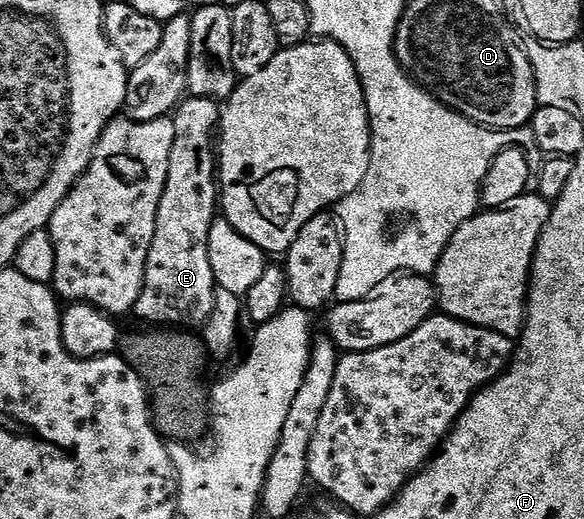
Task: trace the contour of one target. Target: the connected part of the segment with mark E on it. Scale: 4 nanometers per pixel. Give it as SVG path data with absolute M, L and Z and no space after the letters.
M187 96L174 111L175 135L173 148L169 152L169 176L157 208L157 228L149 248L145 284L133 311L134 317L143 321L140 323L155 328L203 328L213 316L217 285L212 265L209 264L209 230L217 217L217 203L221 198L217 185L217 131L220 117L220 103L213 98Z

